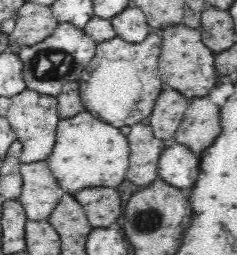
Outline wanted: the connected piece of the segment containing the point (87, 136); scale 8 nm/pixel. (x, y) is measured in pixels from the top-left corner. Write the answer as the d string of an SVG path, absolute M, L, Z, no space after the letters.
M82 112L68 120L60 120L56 128L56 143L48 156L48 166L60 186L74 194L88 186L118 186L126 178L128 170L128 140L126 136L92 114Z

